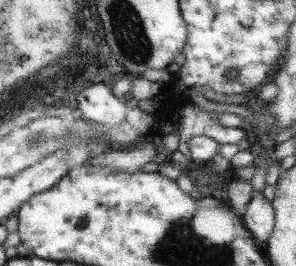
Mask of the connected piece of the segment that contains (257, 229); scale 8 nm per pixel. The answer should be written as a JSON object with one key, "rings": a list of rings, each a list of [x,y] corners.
{"rings":[[[251,190],[251,200],[241,215],[244,227],[260,246],[267,242],[274,227],[274,210],[263,194]]]}

